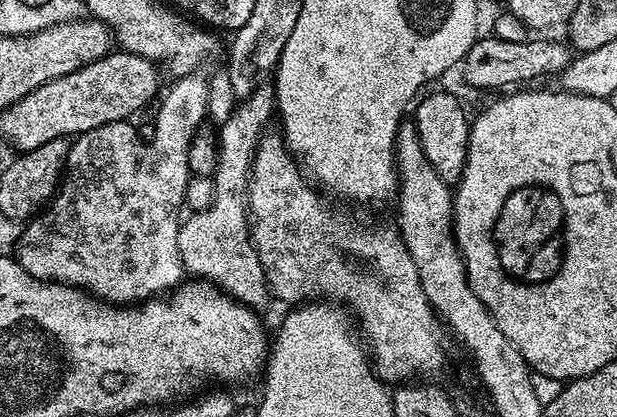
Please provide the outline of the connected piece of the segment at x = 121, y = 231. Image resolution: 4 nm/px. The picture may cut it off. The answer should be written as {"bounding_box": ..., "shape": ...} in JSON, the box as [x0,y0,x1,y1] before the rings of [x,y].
{"bounding_box":[18,74,208,304],"shape":[[[187,74],[171,83],[164,107],[156,114],[156,135],[149,146],[128,120],[102,124],[102,128],[79,135],[69,145],[62,181],[50,205],[31,219],[20,235],[18,261],[30,276],[79,286],[109,304],[146,302],[167,295],[181,283],[186,271],[178,252],[178,232],[190,177],[187,153],[208,114],[208,82],[202,75]]]}

